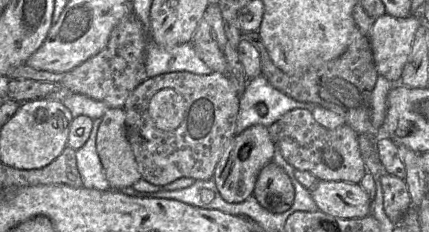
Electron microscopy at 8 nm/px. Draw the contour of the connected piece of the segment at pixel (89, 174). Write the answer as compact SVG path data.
M101 118L93 120L89 138L81 148L75 150L76 165L82 180L82 187L87 189L110 189L96 151L96 135L101 121Z

